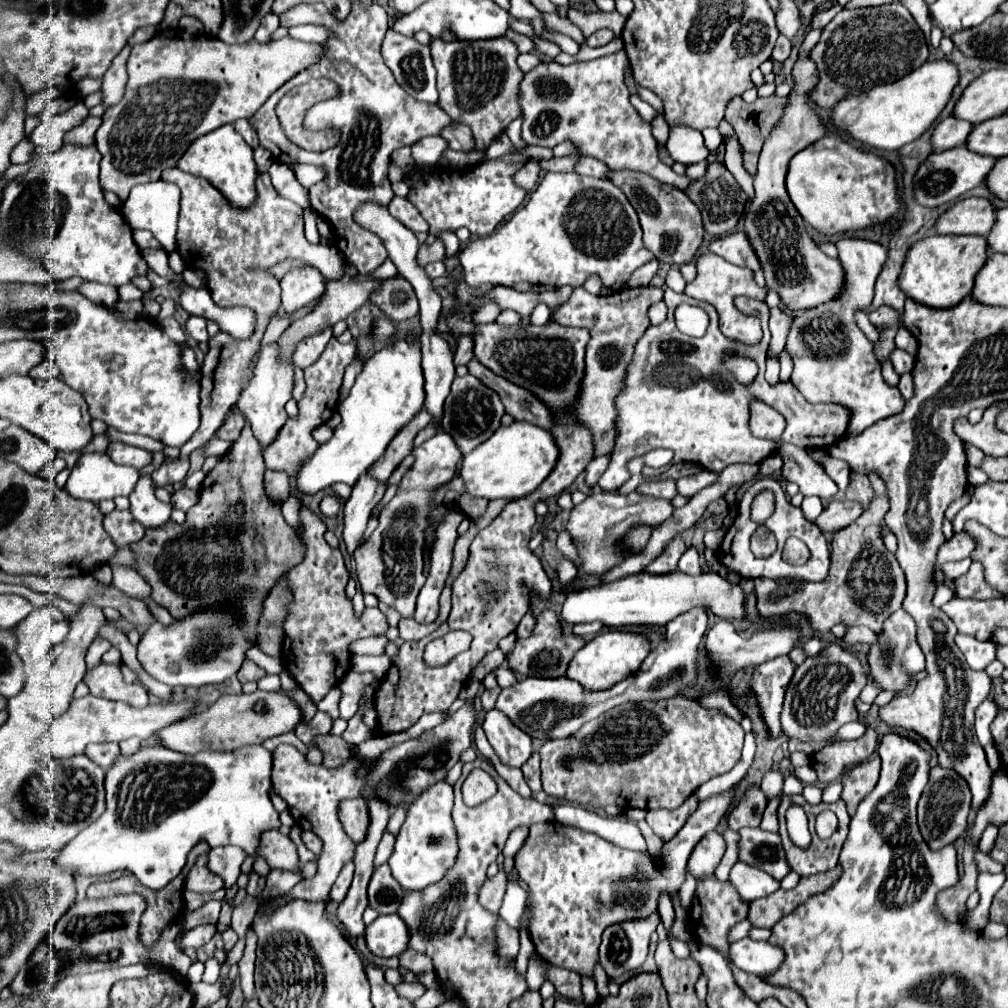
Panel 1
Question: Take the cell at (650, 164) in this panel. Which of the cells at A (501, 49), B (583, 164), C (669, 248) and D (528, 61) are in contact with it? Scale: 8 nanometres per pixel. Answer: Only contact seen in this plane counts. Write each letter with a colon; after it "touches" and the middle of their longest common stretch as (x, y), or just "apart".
A: touches (519, 94)
B: touches (596, 158)
C: touches (651, 177)
D: touches (535, 66)

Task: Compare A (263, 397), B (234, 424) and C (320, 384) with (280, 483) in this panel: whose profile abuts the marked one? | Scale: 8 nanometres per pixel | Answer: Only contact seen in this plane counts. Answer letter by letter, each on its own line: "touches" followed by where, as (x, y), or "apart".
A: apart
B: apart
C: touches (281, 470)

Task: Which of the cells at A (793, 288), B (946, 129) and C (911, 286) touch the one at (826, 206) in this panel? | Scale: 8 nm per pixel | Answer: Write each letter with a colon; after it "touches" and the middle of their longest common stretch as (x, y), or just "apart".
A: touches (787, 174)
B: apart
C: apart

